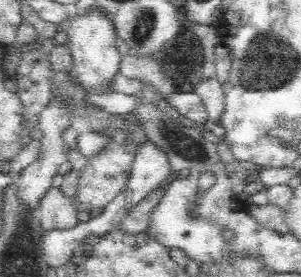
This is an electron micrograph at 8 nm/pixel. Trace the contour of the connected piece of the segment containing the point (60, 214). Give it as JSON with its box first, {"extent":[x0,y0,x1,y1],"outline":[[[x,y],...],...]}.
{"extent":[36,187,79,231],"outline":[[[50,187],[40,200],[36,214],[45,231],[68,230],[79,223],[76,218],[77,208],[72,199],[64,196],[58,187]]]}

